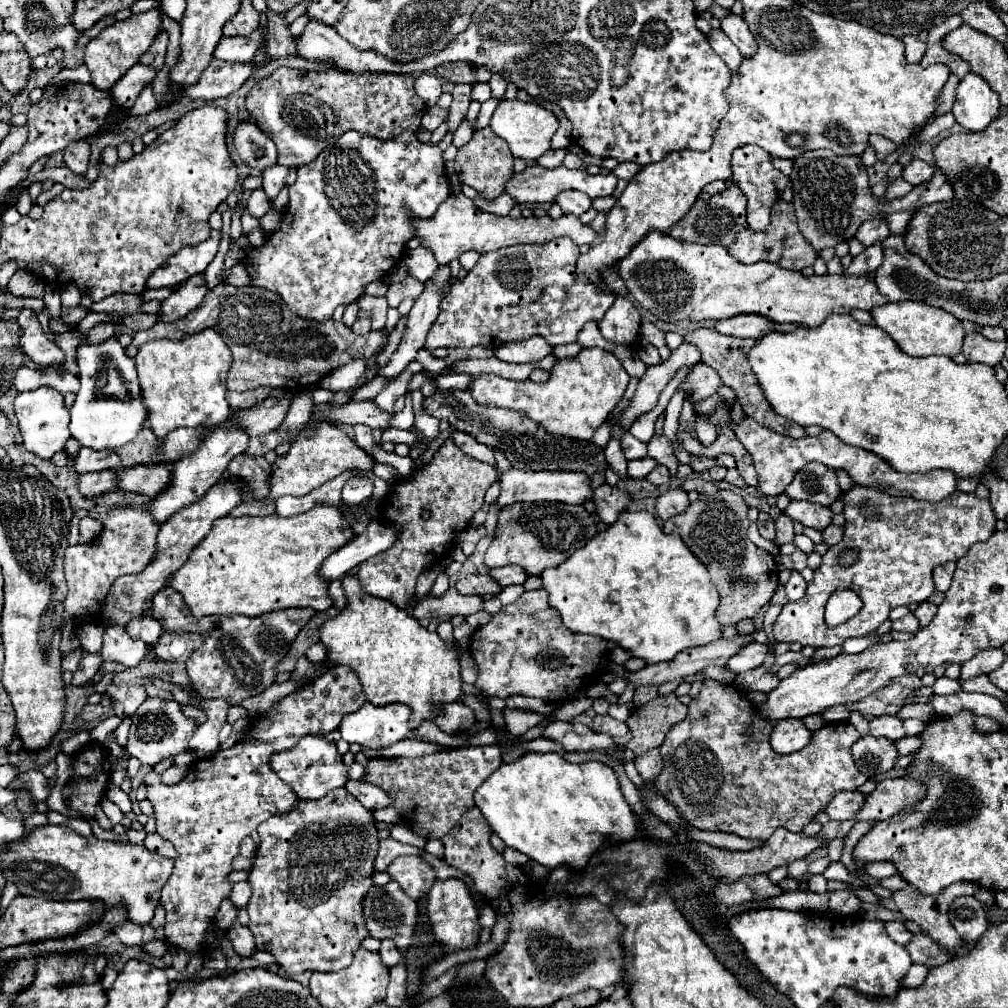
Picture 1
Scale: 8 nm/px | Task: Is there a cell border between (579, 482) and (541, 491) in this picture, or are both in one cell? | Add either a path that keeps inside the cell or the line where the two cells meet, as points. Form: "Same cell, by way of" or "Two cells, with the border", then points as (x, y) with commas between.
Same cell, by way of (554, 485)

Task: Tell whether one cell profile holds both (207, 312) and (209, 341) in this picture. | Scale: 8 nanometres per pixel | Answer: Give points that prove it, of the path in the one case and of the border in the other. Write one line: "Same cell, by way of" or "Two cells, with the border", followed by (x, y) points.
Two cells, with the border (182, 338), (200, 333), (204, 329), (214, 329), (230, 348), (232, 358)

